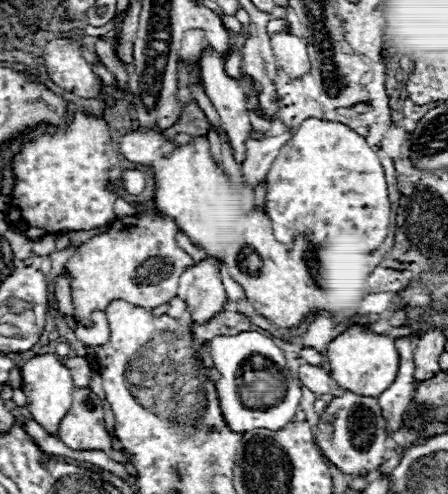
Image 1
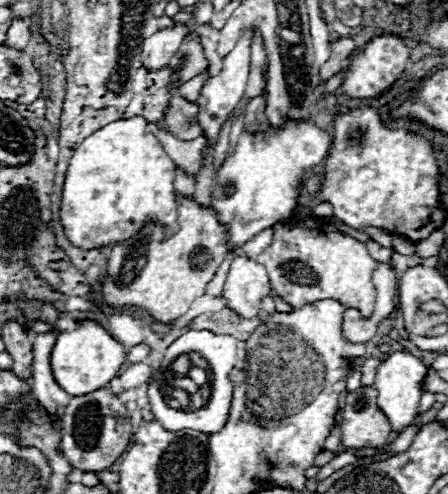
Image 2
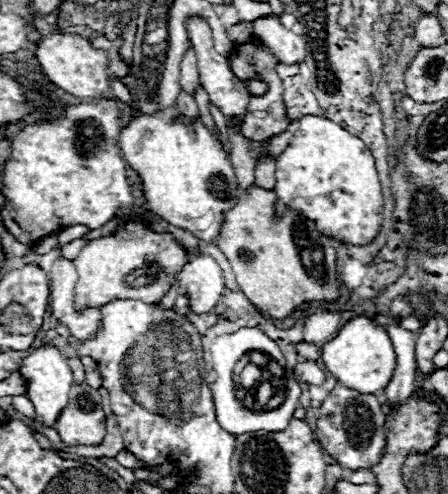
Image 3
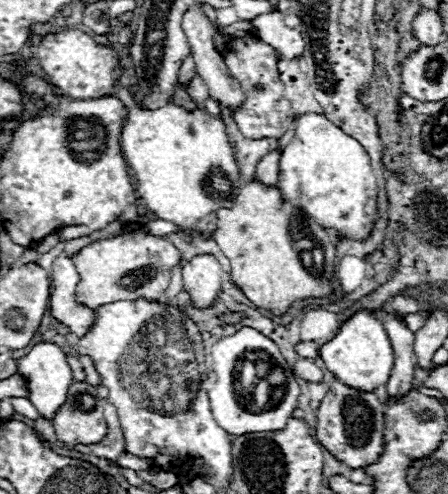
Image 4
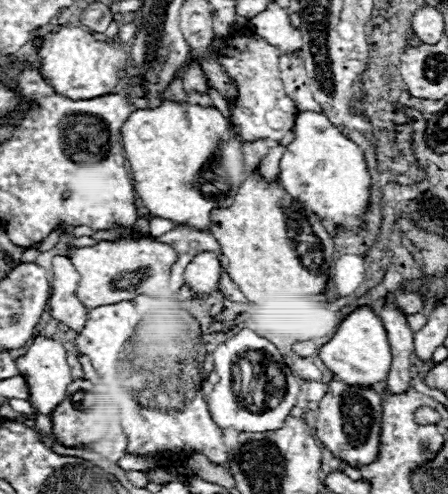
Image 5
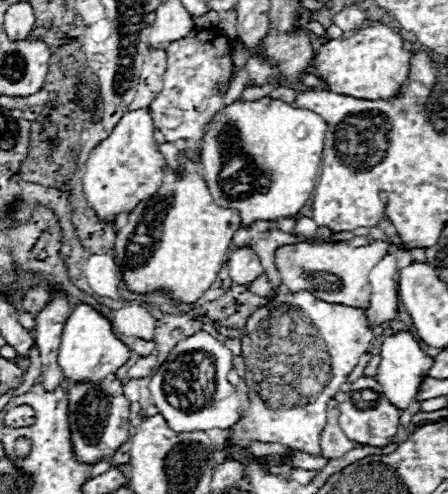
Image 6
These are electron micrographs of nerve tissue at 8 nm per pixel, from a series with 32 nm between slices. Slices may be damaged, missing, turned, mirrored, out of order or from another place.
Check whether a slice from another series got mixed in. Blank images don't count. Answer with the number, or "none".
none

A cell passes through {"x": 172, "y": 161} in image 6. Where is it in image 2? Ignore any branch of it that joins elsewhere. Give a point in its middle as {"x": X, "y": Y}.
{"x": 184, "y": 184}

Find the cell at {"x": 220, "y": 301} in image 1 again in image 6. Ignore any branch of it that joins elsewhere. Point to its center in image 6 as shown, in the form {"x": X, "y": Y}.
{"x": 245, "y": 265}

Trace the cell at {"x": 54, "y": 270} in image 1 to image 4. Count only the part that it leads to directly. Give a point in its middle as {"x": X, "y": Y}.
{"x": 74, "y": 245}

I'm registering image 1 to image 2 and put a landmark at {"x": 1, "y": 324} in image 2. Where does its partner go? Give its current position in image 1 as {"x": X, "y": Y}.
{"x": 446, "y": 324}

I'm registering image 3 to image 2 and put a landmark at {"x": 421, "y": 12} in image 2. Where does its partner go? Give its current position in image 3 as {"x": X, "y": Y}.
{"x": 26, "y": 12}

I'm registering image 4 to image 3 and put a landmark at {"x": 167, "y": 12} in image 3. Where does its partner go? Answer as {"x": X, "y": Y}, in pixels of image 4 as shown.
{"x": 167, "y": 12}

